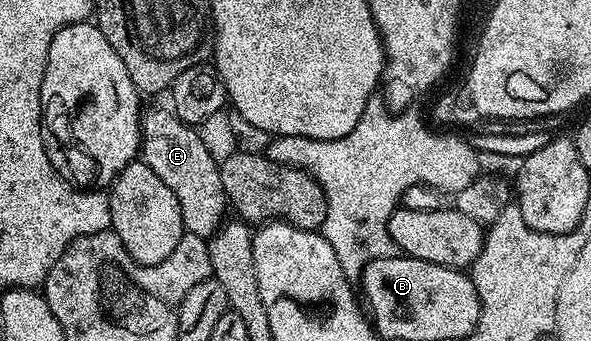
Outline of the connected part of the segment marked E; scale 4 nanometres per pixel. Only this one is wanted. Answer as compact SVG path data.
M147 108L142 115L140 160L152 167L152 171L160 175L164 187L168 187L172 195L176 195L185 232L209 239L222 226L228 213L224 183L220 183L219 164L208 155L197 128L187 125L169 108Z

